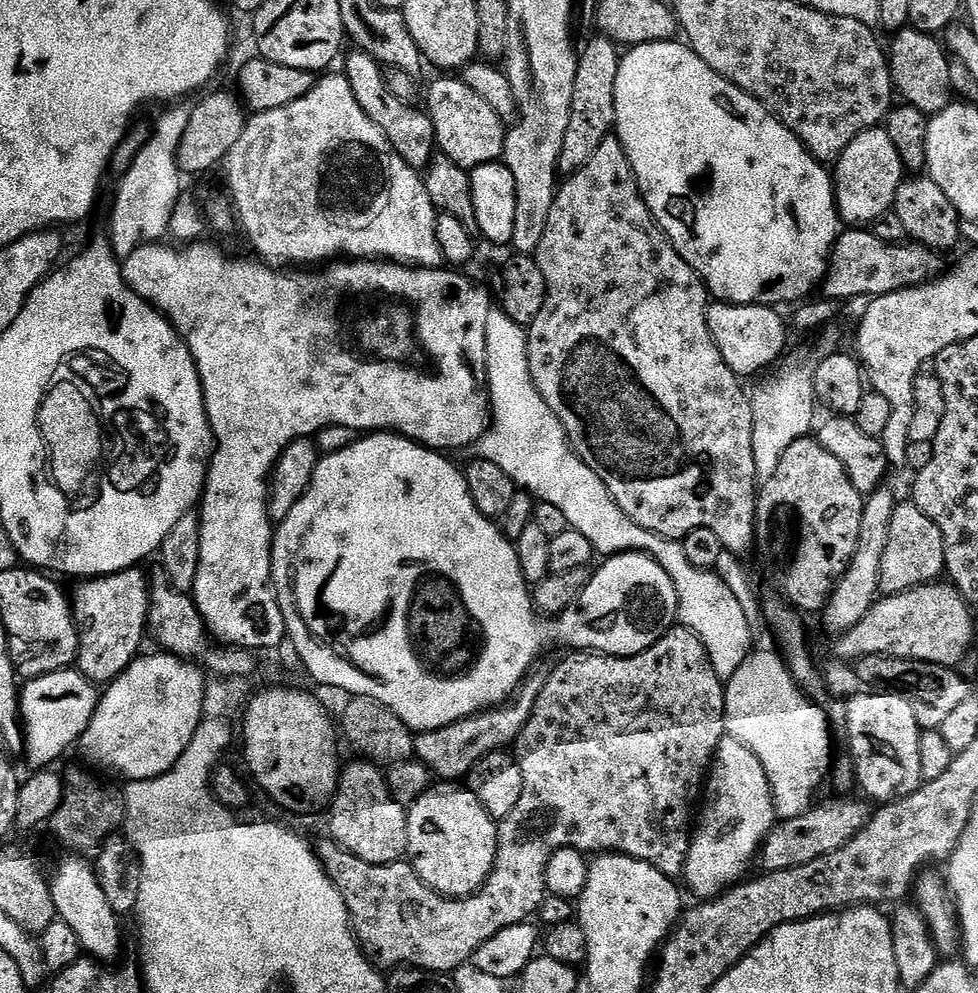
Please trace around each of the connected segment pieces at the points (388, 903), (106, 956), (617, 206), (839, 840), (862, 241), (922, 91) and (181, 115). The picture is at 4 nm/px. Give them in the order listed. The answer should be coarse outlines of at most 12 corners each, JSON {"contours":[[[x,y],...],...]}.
{"contours":[[[689,628],[568,654],[492,873],[314,851],[380,970],[451,974],[560,848],[681,875],[725,681]],[[64,861],[57,917],[97,962],[120,952],[121,917],[91,863]],[[615,134],[530,374],[625,514],[757,543],[749,393]],[[828,800],[777,823],[764,872],[834,854],[866,826],[869,805]],[[856,226],[836,239],[827,299],[875,298],[937,279],[939,251]],[[930,32],[891,37],[892,86],[931,118],[953,103],[950,56]],[[192,104],[165,108],[119,177],[120,258],[169,235]]]}

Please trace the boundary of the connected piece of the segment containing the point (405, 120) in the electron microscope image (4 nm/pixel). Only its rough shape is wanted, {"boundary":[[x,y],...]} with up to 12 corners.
{"boundary":[[356,50],[346,75],[358,106],[410,167],[438,148],[432,117],[390,90],[380,61]]}

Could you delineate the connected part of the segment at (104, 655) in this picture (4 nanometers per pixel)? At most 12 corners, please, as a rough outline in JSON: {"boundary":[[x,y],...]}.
{"boundary":[[133,566],[76,596],[78,668],[121,676],[149,627],[150,580]]}

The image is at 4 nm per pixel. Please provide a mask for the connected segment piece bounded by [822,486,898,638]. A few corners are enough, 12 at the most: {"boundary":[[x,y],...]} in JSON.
{"boundary":[[866,499],[856,553],[822,609],[839,638],[878,599],[882,554],[898,503]]}

